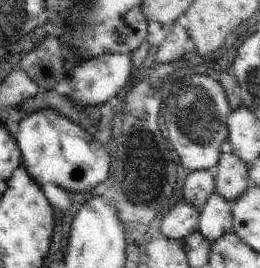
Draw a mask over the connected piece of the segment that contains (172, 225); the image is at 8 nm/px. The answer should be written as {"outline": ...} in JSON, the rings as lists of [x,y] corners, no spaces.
{"outline":[[[175,197],[161,222],[164,238],[183,241],[198,230],[199,210],[183,198]]]}

